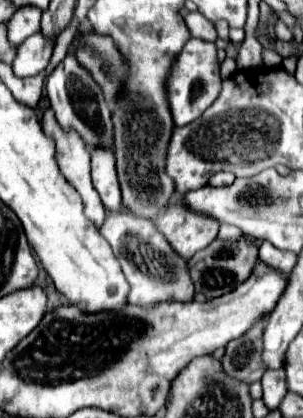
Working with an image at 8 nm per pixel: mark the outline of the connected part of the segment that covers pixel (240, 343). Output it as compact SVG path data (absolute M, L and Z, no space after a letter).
M267 317L257 321L245 335L233 339L223 355L223 367L229 375L243 379L245 383L259 381L267 371L263 363L263 331Z

